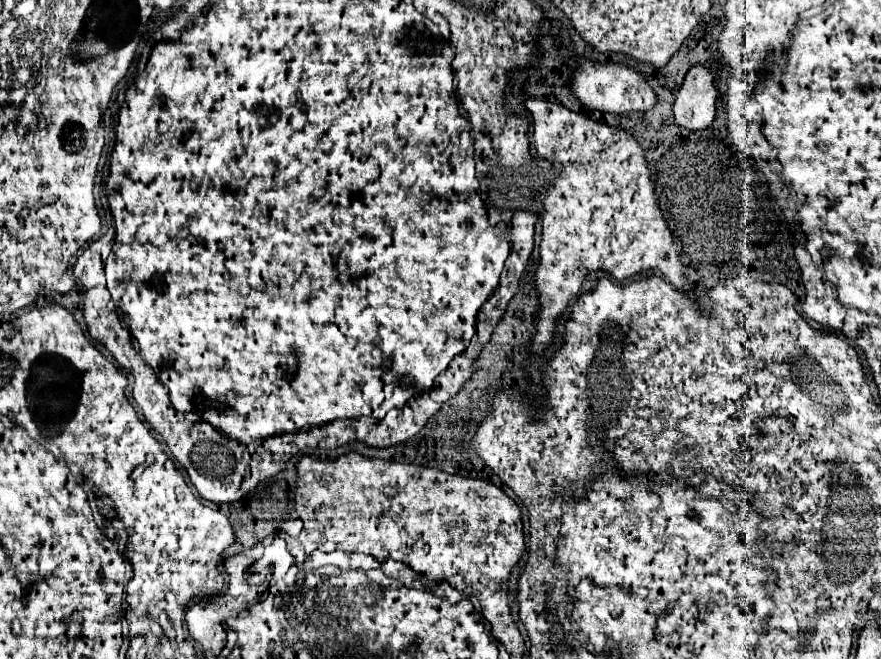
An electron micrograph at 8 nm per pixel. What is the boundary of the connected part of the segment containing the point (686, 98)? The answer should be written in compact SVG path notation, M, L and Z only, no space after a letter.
M693 65L677 93L673 115L685 129L705 129L717 109L717 75L707 65Z

